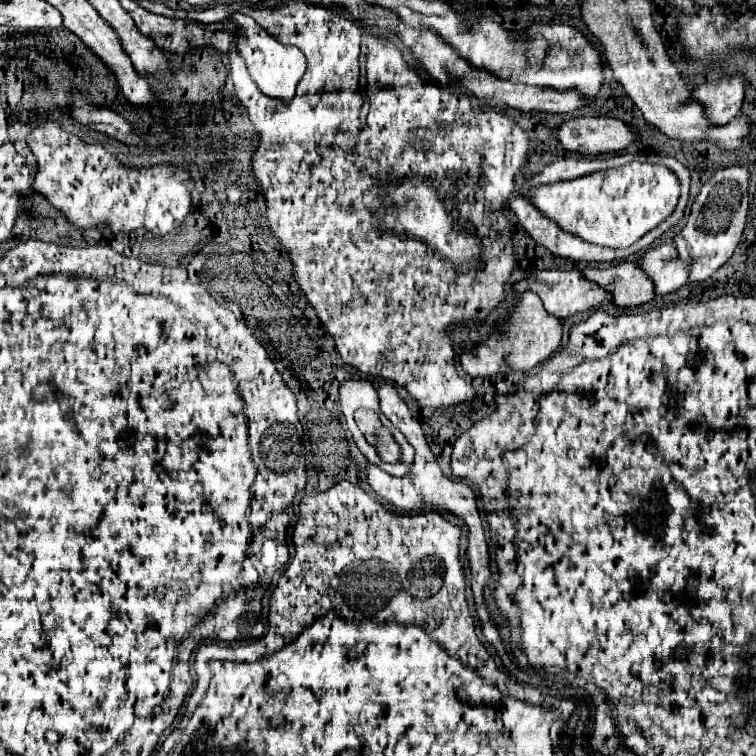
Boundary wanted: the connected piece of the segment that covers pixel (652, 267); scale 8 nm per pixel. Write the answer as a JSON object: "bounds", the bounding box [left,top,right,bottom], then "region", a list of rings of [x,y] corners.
{"bounds":[639,242,689,296],"region":[[[673,242],[647,250],[639,262],[653,280],[657,296],[675,292],[689,282],[689,262],[679,258]]]}

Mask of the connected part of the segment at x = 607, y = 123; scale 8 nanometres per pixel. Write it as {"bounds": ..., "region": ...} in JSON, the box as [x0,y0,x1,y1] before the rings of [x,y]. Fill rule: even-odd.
{"bounds":[559,118,637,156],"region":[[[571,118],[559,128],[559,142],[565,150],[583,156],[625,150],[637,136],[631,126],[617,118]]]}

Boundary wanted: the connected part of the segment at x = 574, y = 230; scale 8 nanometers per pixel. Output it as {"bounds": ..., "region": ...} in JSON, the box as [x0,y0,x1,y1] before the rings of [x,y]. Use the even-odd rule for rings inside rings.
{"bounds":[529,162,681,248],"region":[[[631,162],[619,168],[597,170],[575,180],[539,186],[529,194],[531,202],[563,230],[607,248],[629,248],[673,214],[679,202],[681,184],[667,166]],[[573,194],[575,206],[571,206]]]}

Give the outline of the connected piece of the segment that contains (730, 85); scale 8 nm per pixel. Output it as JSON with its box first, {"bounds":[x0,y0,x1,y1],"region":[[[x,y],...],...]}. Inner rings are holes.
{"bounds":[693,74,745,126],"region":[[[737,74],[723,76],[709,84],[701,84],[693,92],[693,98],[707,106],[705,114],[711,122],[715,122],[717,126],[727,124],[739,114],[741,104],[745,100],[745,78]]]}

